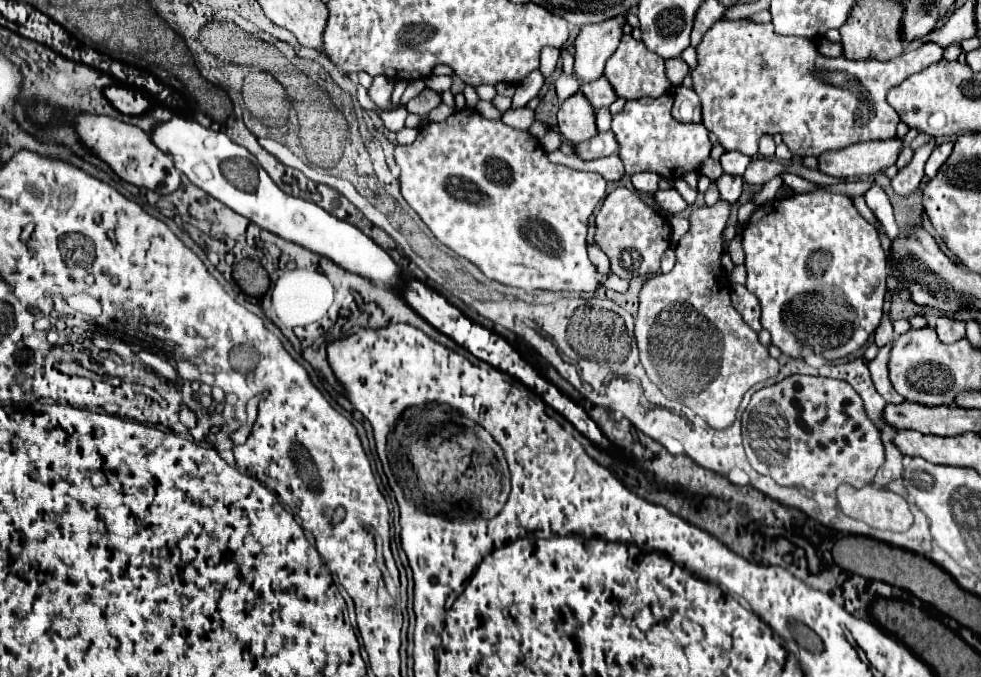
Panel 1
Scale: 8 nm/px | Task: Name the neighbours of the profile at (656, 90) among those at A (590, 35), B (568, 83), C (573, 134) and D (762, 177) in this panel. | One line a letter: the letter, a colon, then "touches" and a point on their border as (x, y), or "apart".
A: touches (612, 54)
B: apart
C: apart
D: apart

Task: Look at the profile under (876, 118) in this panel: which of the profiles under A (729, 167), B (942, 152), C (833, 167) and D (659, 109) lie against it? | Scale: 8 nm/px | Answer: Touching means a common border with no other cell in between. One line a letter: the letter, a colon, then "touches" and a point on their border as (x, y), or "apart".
A: touches (740, 152)
B: apart
C: touches (856, 142)
D: touches (705, 126)

